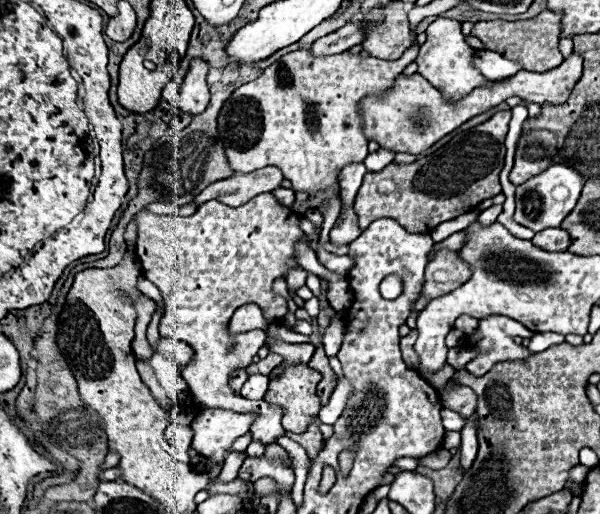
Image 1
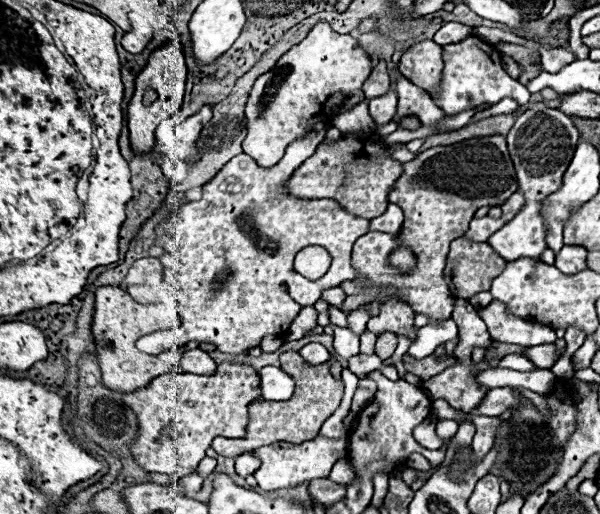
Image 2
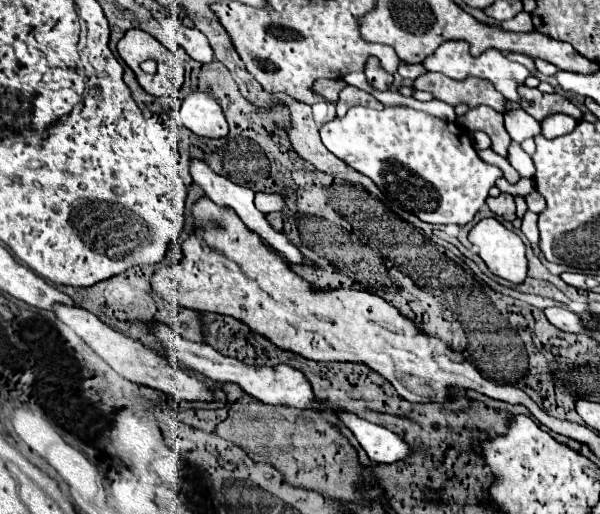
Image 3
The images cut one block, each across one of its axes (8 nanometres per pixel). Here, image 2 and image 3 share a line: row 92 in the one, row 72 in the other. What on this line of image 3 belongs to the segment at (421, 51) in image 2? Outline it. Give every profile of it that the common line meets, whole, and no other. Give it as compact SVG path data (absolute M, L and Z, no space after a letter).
M426 72L424 76L416 78L414 88L430 92L436 100L442 100L450 106L468 104L468 108L476 108L484 104L496 112L506 112L508 100L492 86L492 82L484 82L480 78L466 78L464 82L458 82L444 74Z

